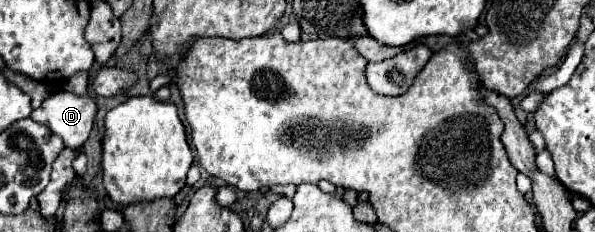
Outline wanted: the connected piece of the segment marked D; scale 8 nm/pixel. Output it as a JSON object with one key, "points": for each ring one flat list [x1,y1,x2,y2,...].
{"points":[[57,92,45,98,43,104,31,112,31,118,61,136,67,148,81,148,93,128,95,112,97,104,89,94,75,96,71,92]]}

